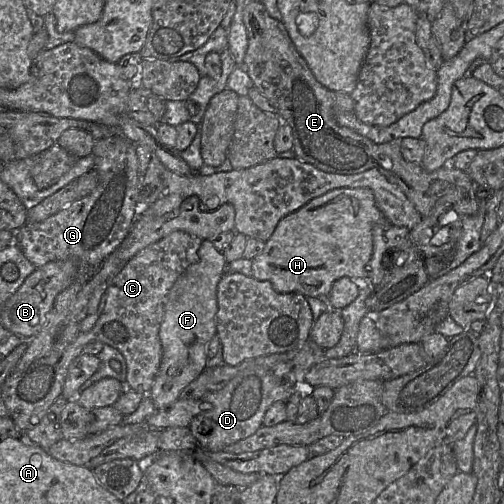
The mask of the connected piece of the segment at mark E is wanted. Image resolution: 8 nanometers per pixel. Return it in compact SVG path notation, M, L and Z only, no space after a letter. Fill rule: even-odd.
M247 1L243 12L243 22L247 31L248 47L240 68L247 72L253 86L277 108L282 124L291 127L295 159L331 174L354 175L375 168L390 183L401 189L422 217L428 216L431 212L440 212L439 221L448 218L451 228L453 228L452 222L456 219L452 214L443 216L445 213L453 209L455 211L453 213L456 213L453 215L464 217L479 211L479 204L473 197L472 179L465 171L444 165L433 172L427 172L421 165L404 159L399 141L376 144L350 128L339 126L336 115L341 112L354 112L353 99L343 92L329 90L317 81L305 59L296 50L283 23L272 18L261 2Z

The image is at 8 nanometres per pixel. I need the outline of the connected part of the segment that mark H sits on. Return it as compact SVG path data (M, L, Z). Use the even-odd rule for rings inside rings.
M339 188L311 200L304 207L284 218L264 251L252 260L252 277L269 281L278 293L300 293L305 297L326 299L333 283L348 277L354 281L367 279L366 265L373 252L372 229L378 223L389 223L377 208L374 194L368 188Z

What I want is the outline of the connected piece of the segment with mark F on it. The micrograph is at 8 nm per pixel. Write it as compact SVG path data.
M202 241L198 261L177 279L165 298L164 317L159 329L162 359L153 386L146 395L153 400L157 410L174 403L182 390L206 369L206 347L216 336L217 286L227 265L222 252L210 241Z

